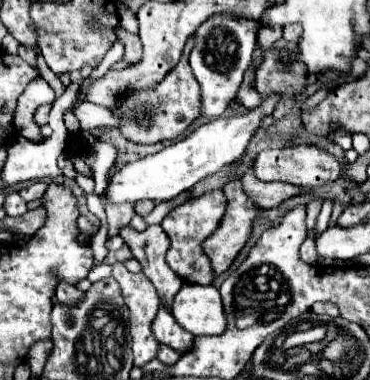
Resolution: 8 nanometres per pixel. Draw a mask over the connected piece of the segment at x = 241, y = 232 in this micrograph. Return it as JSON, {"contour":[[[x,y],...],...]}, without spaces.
{"contour":[[[240,180],[228,182],[228,184],[224,186],[224,194],[226,194],[226,198],[228,198],[224,218],[220,220],[218,228],[214,230],[214,234],[208,236],[208,238],[202,242],[204,254],[210,258],[210,266],[212,266],[214,276],[218,276],[218,274],[222,274],[224,270],[228,270],[228,266],[234,262],[234,258],[236,258],[236,254],[240,252],[240,248],[246,244],[246,240],[248,240],[248,236],[250,236],[250,230],[252,230],[252,224],[254,224],[254,218],[256,218],[256,210],[258,210],[258,206],[256,206],[254,202],[250,202],[250,198],[246,198],[246,194],[242,192]]]}

